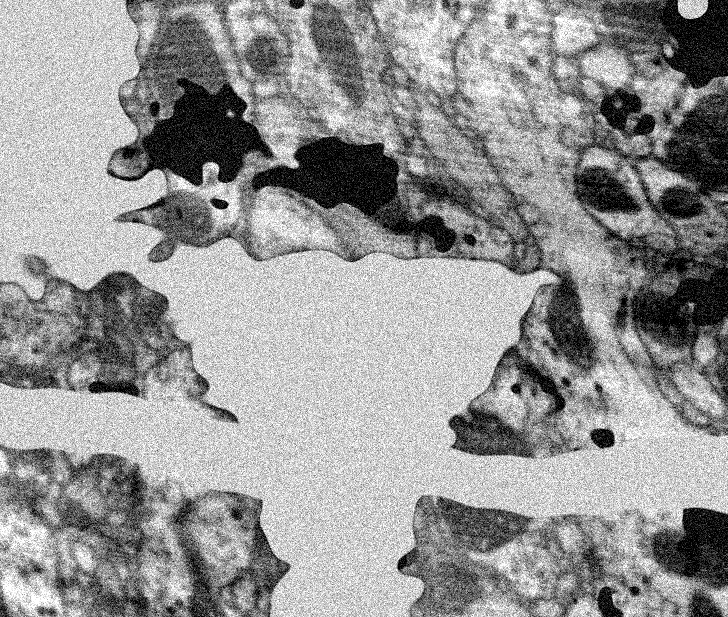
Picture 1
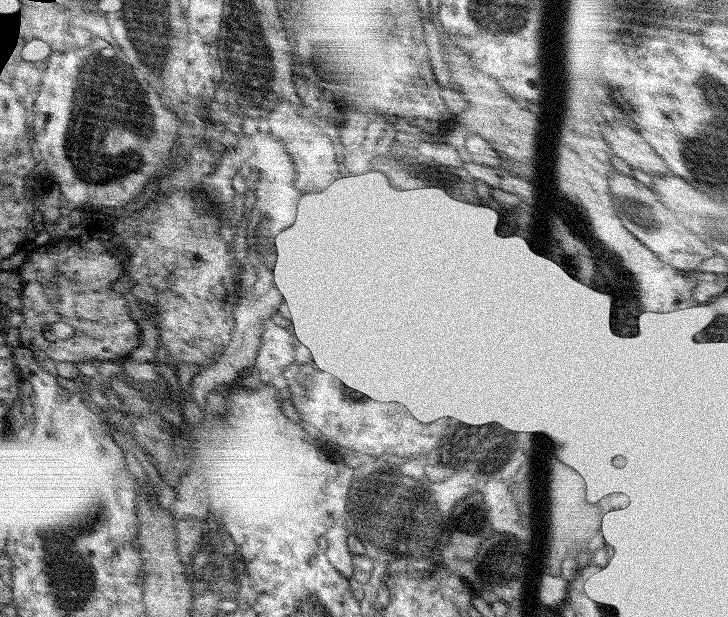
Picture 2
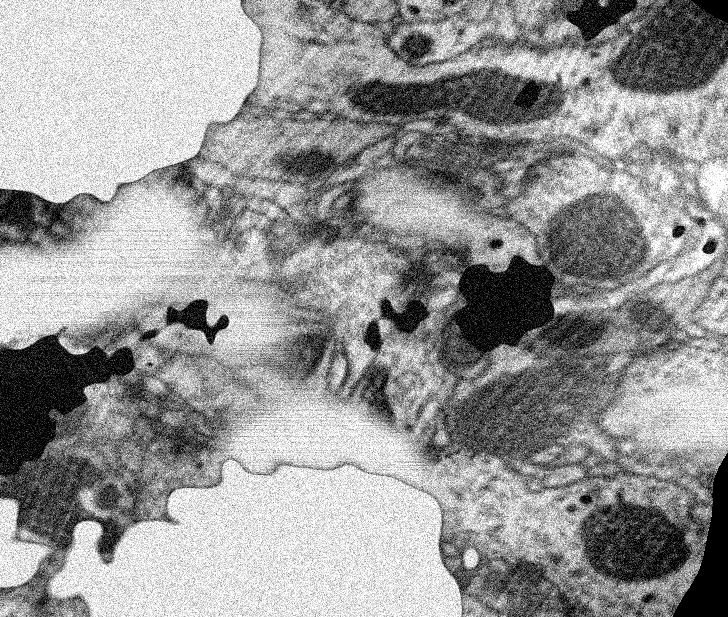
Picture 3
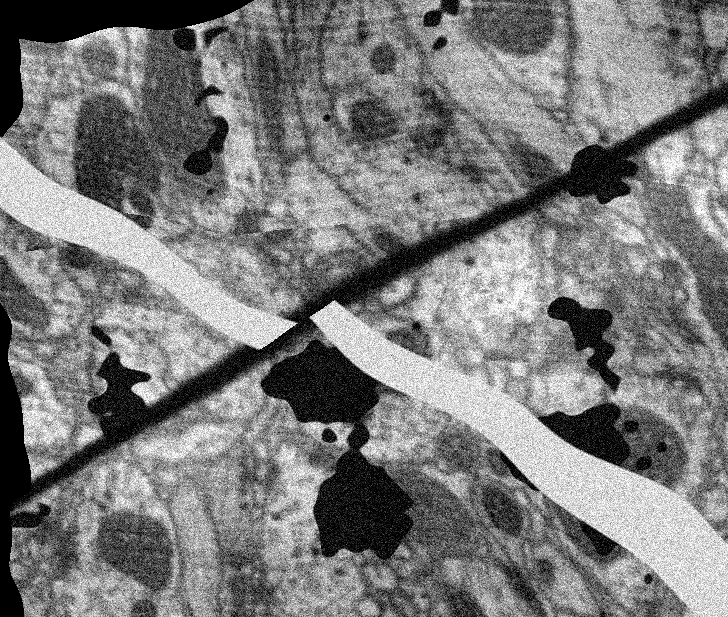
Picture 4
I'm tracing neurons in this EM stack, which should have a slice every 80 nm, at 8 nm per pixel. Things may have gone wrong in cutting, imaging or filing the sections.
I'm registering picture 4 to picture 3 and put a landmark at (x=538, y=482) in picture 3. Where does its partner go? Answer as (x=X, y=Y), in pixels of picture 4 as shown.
(x=362, y=557)

